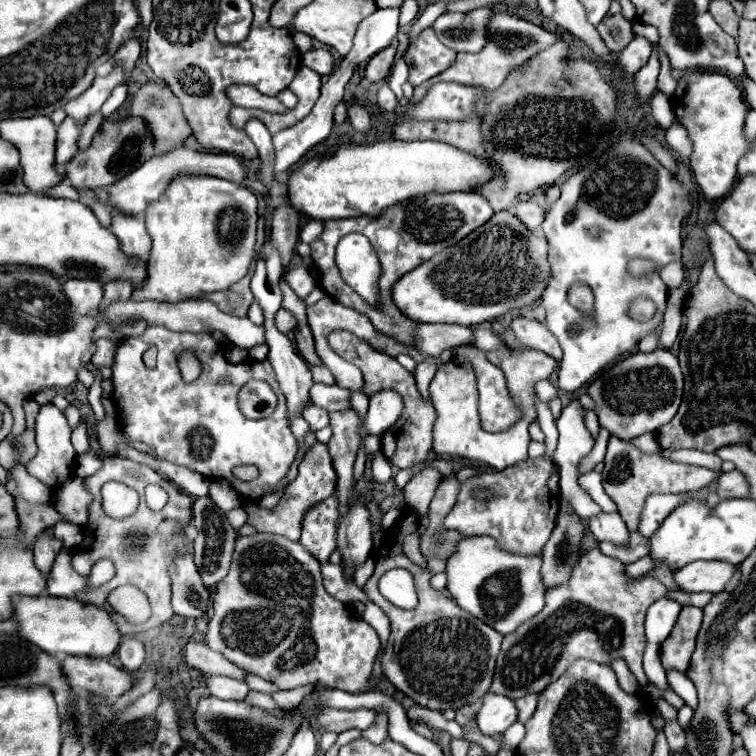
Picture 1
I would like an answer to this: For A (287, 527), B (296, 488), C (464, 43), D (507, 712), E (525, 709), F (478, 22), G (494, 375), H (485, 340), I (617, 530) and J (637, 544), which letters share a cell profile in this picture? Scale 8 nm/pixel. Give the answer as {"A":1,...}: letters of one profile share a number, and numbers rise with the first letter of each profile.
{"A":1,"B":1,"C":2,"D":3,"E":4,"F":2,"G":5,"H":6,"I":7,"J":8}

